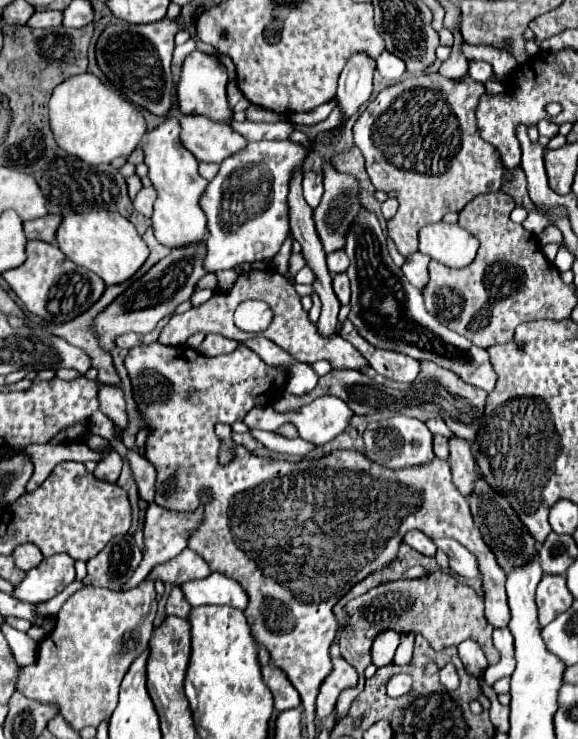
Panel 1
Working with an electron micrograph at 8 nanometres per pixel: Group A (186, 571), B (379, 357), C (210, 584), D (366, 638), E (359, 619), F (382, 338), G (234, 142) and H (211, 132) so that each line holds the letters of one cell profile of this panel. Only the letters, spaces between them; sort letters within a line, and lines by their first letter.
A
B
C
D E
F
G H

